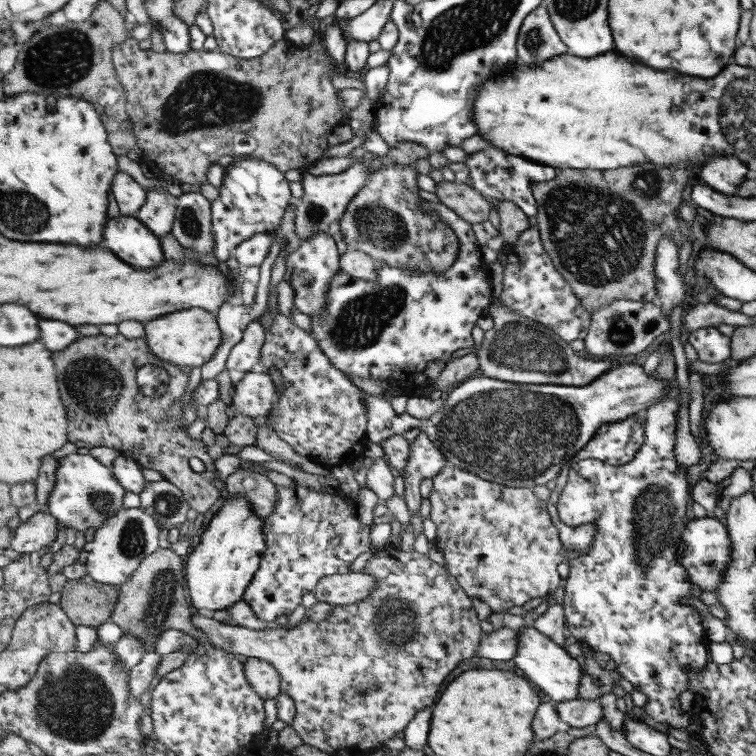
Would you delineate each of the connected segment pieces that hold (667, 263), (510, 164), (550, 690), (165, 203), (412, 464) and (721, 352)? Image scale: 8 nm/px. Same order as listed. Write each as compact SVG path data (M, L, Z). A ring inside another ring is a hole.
M663 235L656 244L656 297L653 303L657 305L662 315L668 319L672 308L683 303L685 283L679 274L677 262L677 247L671 237Z
M492 146L481 152L469 154L466 164L473 177L473 188L495 203L505 202L505 200L515 202L525 214L534 217L539 214L539 204L534 196L534 185L557 178L557 169L554 167L509 155L505 150Z
M521 628L519 636L519 650L514 658L514 664L523 671L529 681L548 694L552 701L565 702L578 697L581 682L583 682L583 670L581 664L569 652L555 643L545 634L541 634L537 628Z
M160 185L148 192L147 203L136 217L158 237L167 236L173 230L179 204L179 197L170 194Z
M419 432L410 444L411 454L406 462L404 473L400 474L404 480L404 497L412 513L421 508L421 492L419 486L425 478L434 478L445 467L449 466L446 456L431 441L425 432Z
M699 327L697 330L691 330L687 337L682 337L682 340L688 342L689 346L695 350L699 362L715 364L730 360L729 339L716 327Z

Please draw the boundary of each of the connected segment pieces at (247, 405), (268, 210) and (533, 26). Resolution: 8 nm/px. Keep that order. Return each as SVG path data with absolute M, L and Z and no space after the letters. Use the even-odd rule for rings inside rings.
M253 370L234 384L232 404L240 415L254 419L265 418L271 414L276 400L277 390L267 372Z
M237 157L224 172L220 197L212 202L212 235L214 256L225 263L244 241L259 233L273 234L287 208L291 206L292 191L285 174L265 160Z
M542 4L539 9L528 14L520 28L518 38L520 62L538 67L546 60L565 53L569 54L570 48L557 32L548 8Z

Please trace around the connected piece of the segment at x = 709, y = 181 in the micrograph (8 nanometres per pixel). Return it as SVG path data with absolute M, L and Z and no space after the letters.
M707 157L699 169L700 180L723 196L737 196L737 186L750 176L747 166L737 158Z

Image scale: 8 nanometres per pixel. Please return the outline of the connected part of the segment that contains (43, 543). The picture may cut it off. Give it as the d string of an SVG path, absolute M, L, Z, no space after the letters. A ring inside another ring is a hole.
M38 511L17 527L11 536L10 546L21 554L43 550L57 540L60 526L58 518L51 513Z

